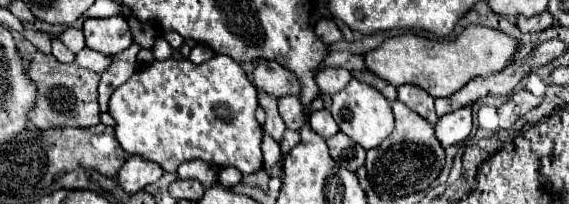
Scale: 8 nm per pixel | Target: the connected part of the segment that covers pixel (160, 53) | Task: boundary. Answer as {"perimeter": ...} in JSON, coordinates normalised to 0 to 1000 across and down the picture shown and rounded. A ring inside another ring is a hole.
{"perimeter":[[[281,176],[281,186],[271,196],[267,265],[271,265],[274,294],[292,294],[292,284],[299,284],[299,265],[302,265],[302,225],[299,225],[299,216]]]}

